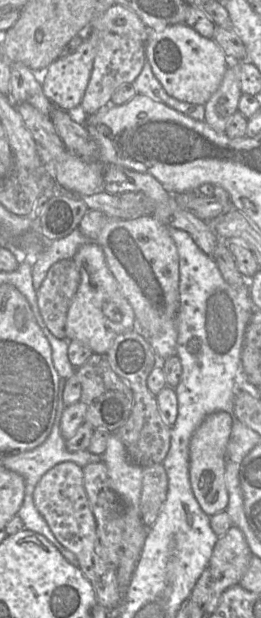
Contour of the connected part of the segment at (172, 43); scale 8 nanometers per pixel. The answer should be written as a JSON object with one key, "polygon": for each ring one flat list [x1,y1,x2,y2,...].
{"polygon":[[175,24,161,31,150,31,145,42,147,62,165,92,176,100,205,105,219,88,230,64,219,45,201,36,186,24]]}

